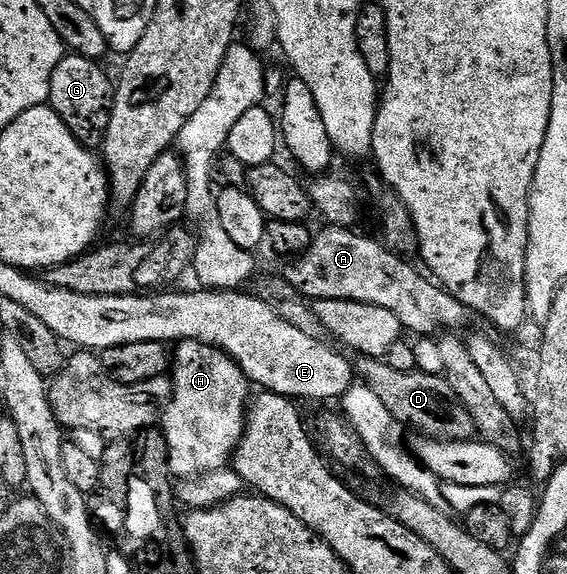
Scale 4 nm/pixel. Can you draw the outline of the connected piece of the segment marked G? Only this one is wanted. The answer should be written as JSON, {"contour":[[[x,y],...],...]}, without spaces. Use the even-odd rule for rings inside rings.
{"contour":[[[67,53],[57,65],[57,69],[53,69],[51,78],[49,105],[84,145],[102,144],[103,137],[109,129],[111,110],[115,104],[115,83],[112,76],[110,79],[99,66],[94,59]]]}

